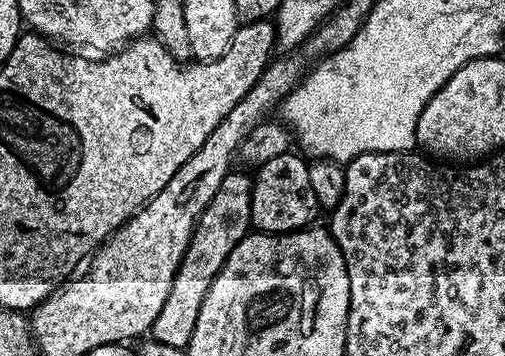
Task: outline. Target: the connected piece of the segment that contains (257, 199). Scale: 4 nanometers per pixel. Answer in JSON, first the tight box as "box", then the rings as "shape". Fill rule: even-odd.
{"box":[252,152,320,234],"shape":[[[289,152],[265,160],[261,166],[252,185],[252,226],[259,233],[270,234],[286,234],[309,227],[320,206],[320,200],[310,183],[309,163],[299,153]]]}

